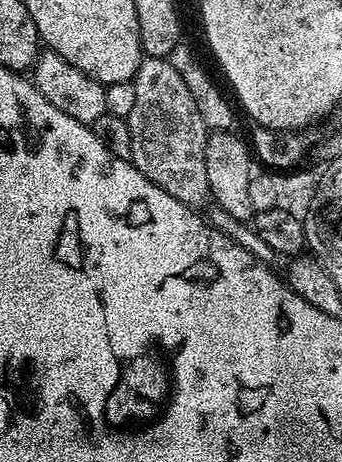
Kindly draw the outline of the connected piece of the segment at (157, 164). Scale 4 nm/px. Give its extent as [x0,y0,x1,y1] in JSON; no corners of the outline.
[124,57,212,208]

